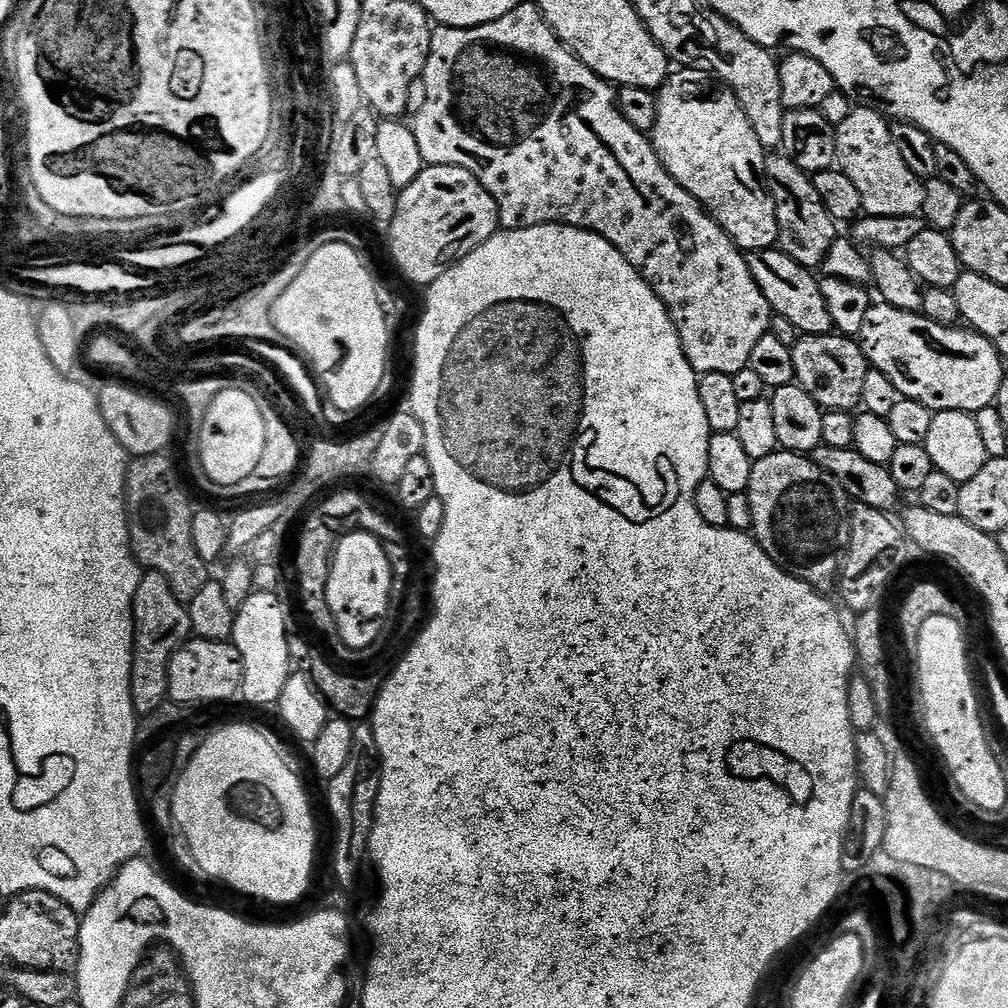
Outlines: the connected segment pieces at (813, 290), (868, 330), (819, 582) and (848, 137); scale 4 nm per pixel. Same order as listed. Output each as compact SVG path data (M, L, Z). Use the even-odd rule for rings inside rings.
M779 247L768 248L764 252L747 253L750 274L758 282L766 302L770 302L773 313L785 321L785 325L796 329L797 333L806 336L827 336L833 331L830 312L822 299L820 280L809 269L802 267L794 258L781 252Z
M883 302L873 303L870 314L866 314L866 322L862 325L858 343L864 349L864 356L868 359L869 365L884 372L886 378L894 382L903 399L922 402L922 406L926 406L933 414L975 414L983 408L993 407L996 395L1000 393L1002 378L1006 374L1005 361L1000 351L979 332L971 331L964 326L938 326L938 322L930 322L930 318L926 318L920 312L898 310Z
M777 450L766 458L755 461L746 493L752 511L751 535L770 554L772 561L785 568L794 578L812 585L817 590L828 590L838 580L842 567L842 553L848 546L850 534L850 497L826 470L822 470L807 455Z
M856 106L851 109L849 117L844 122L836 125L836 159L838 161L839 171L846 174L846 178L850 178L850 182L854 182L854 186L858 186L858 194L862 194L862 206L864 212L869 216L918 216L922 213L922 202L924 201L924 181L918 179L914 174L914 170L910 170L910 166L906 166L906 161L902 159L902 154L898 154L898 149L894 147L894 138L889 121L877 112L875 108L866 108Z

